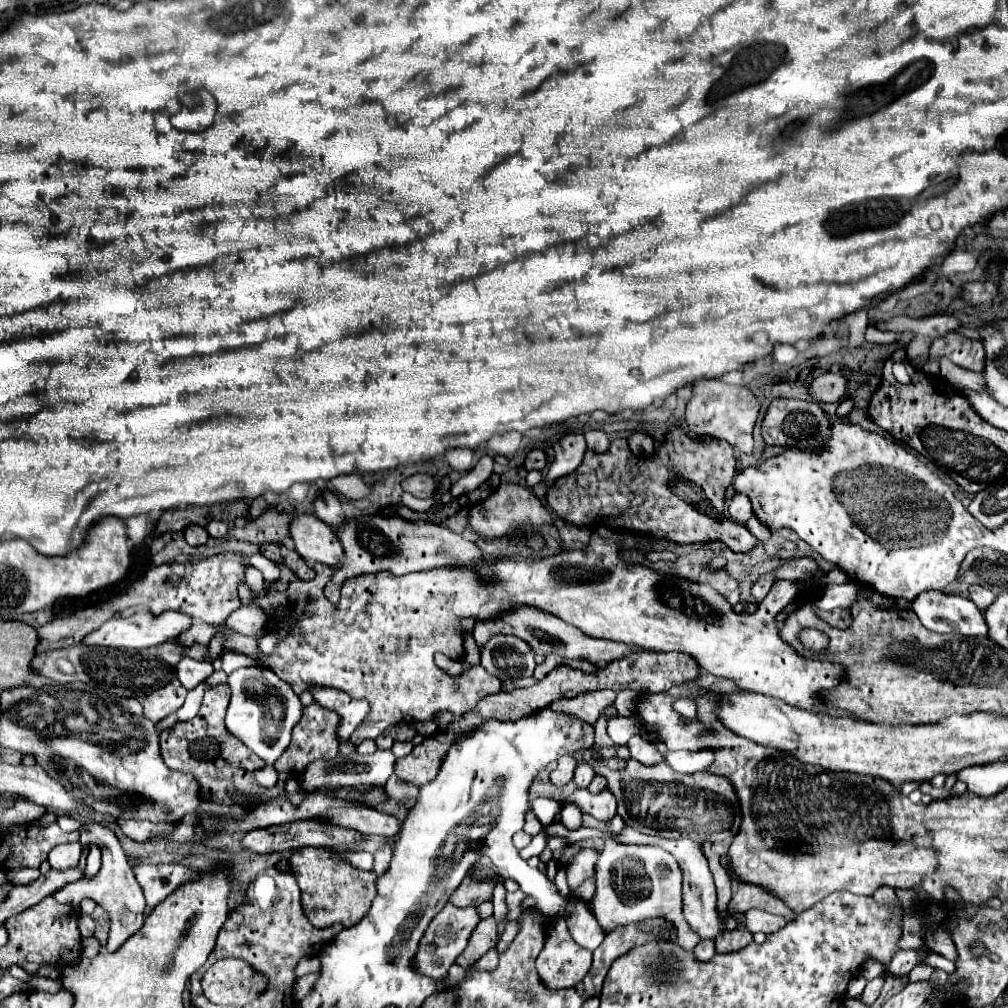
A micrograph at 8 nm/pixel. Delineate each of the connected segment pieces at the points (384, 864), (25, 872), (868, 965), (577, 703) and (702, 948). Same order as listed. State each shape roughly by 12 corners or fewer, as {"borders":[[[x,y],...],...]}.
{"borders":[[[389,843],[373,853],[373,871],[379,877],[387,871],[391,861]],[[39,869],[7,871],[13,885],[27,885],[39,877]],[[867,960],[862,964],[862,975],[872,980],[884,973],[877,961]],[[589,691],[557,699],[553,711],[595,723],[615,691]],[[701,941],[695,947],[697,961],[709,961],[715,955],[715,943]]]}

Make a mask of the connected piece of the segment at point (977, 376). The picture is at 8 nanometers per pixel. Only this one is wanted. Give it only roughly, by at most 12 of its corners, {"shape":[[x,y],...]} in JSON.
{"shape":[[939,359],[943,377],[969,389],[985,389],[983,373]]}

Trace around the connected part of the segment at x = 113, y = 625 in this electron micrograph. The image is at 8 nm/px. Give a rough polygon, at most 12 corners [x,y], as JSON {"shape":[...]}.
{"shape":[[187,615],[113,617],[81,639],[87,647],[145,649],[175,639]]}

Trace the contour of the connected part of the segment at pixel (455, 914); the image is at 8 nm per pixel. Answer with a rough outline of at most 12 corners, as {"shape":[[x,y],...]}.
{"shape":[[451,903],[419,943],[415,969],[445,979],[481,917]]}

